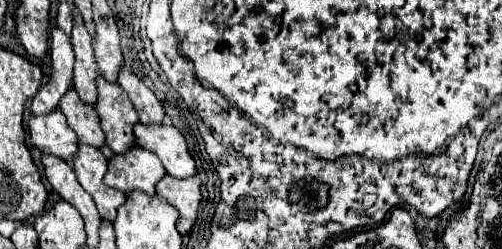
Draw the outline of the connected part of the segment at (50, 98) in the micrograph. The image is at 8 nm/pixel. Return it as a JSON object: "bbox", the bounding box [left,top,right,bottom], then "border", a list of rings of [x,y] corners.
{"bbox":[31,27,75,115],"border":[[[57,27],[51,29],[51,61],[53,77],[41,85],[37,95],[31,101],[33,115],[49,115],[59,107],[61,97],[73,89],[73,65],[75,53],[69,43],[69,37],[63,35]]]}

